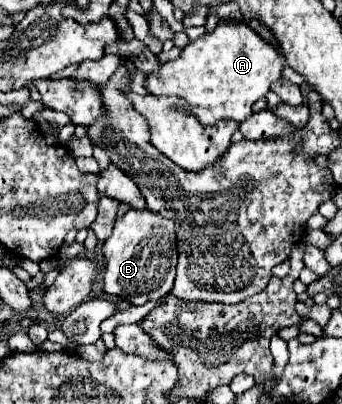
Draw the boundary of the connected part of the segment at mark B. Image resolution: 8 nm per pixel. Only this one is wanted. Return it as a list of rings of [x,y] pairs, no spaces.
[[[130,208],[122,218],[116,220],[112,236],[104,242],[104,258],[106,294],[126,298],[136,306],[166,296],[174,286],[178,264],[176,230],[172,220],[148,212],[148,208]]]

